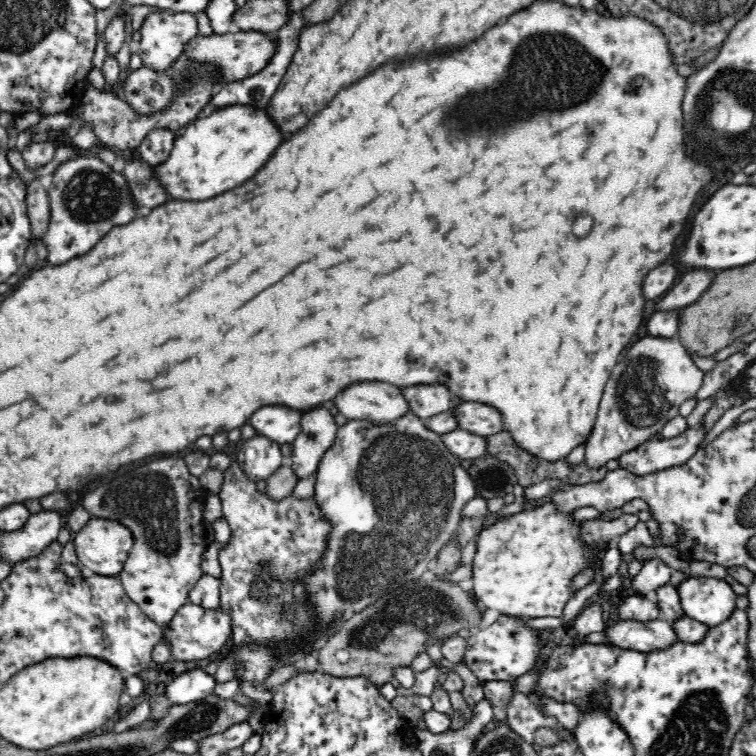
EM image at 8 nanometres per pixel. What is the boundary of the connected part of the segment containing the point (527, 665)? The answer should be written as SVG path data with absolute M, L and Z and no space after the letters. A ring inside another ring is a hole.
M500 615L498 619L485 629L477 629L466 635L467 648L463 659L468 670L474 673L478 681L484 683L492 680L514 682L527 674L536 664L540 651L540 634L530 629L522 617Z

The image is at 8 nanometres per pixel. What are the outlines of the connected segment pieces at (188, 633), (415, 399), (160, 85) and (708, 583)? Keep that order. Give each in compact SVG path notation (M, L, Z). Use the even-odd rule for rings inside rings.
M187 602L174 614L172 620L163 628L163 638L170 648L174 661L188 663L190 661L211 660L219 658L222 647L232 634L232 619L221 606L204 608Z
M416 384L401 387L410 412L421 419L436 416L452 408L452 393L444 385Z
M142 65L128 75L121 90L134 111L152 115L153 112L164 111L173 102L176 83L166 74Z
M689 576L677 591L685 616L709 627L726 622L736 607L737 594L724 579Z

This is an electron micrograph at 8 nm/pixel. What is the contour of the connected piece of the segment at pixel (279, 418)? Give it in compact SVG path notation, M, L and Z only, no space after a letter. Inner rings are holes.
M266 406L254 412L250 418L257 435L266 436L278 444L293 444L300 432L302 418L300 410L286 406Z

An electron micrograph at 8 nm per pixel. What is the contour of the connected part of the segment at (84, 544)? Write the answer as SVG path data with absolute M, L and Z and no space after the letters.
M92 517L73 535L73 543L79 558L79 565L93 577L117 576L122 572L124 563L134 544L132 531L115 520Z

